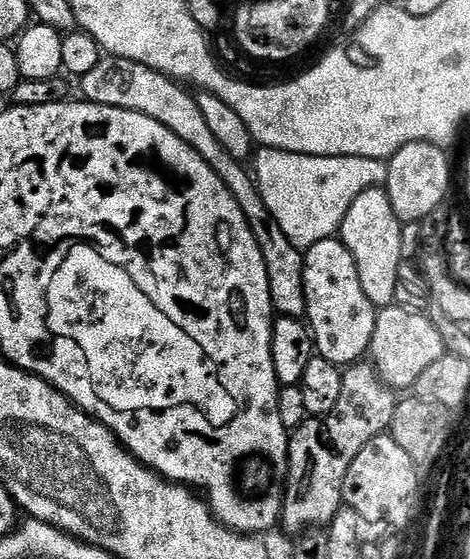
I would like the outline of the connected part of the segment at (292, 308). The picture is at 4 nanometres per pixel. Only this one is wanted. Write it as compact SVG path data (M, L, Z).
M103 57L92 72L81 75L80 90L85 101L95 102L98 106L115 106L128 112L140 112L171 130L180 140L184 140L204 159L214 171L222 177L224 184L236 196L236 204L244 212L250 222L252 232L260 244L260 252L268 268L270 295L275 311L284 318L306 318L306 292L304 288L304 268L306 259L303 251L293 246L284 236L284 228L276 224L276 216L264 204L262 194L258 191L255 175L243 163L238 162L216 140L212 128L208 128L208 120L204 116L199 99L185 85L179 84L166 74L148 68L136 60Z

